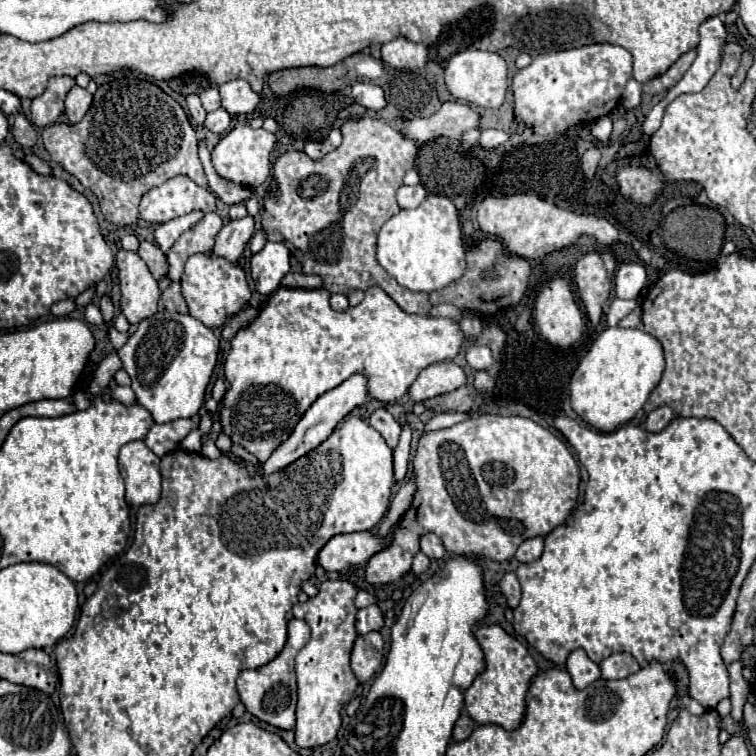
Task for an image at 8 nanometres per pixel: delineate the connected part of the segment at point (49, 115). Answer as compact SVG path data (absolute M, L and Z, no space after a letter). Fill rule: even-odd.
M69 76L51 78L45 92L31 102L31 124L45 128L57 122L65 110L65 96L75 86L75 80Z

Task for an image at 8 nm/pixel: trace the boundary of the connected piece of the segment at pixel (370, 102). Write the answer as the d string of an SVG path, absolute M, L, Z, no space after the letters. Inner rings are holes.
M357 82L353 84L351 96L355 98L357 104L365 106L367 110L381 110L387 102L385 102L385 92L381 86L371 84L371 82Z

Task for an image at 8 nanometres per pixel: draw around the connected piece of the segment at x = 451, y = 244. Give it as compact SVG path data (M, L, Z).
M429 194L413 210L401 210L397 216L389 218L379 232L377 260L401 286L413 292L431 294L459 280L465 272L459 210L447 196L437 194Z

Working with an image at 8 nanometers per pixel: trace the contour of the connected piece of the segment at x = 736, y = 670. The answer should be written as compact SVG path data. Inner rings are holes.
M733 662L729 666L729 676L731 676L731 716L737 724L743 722L743 704L745 704L745 698L747 698L747 692L749 692L749 682L743 678L741 674L743 670L743 664L741 662Z

